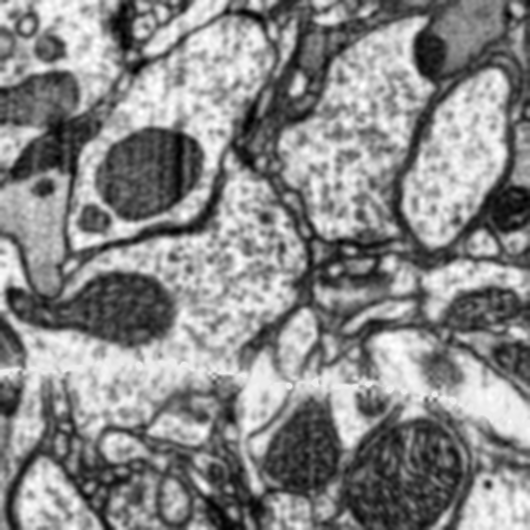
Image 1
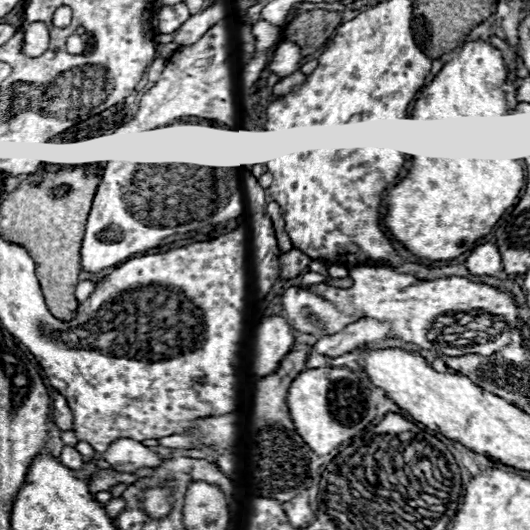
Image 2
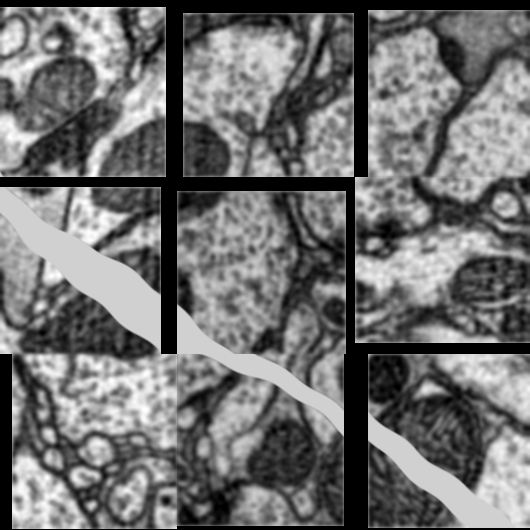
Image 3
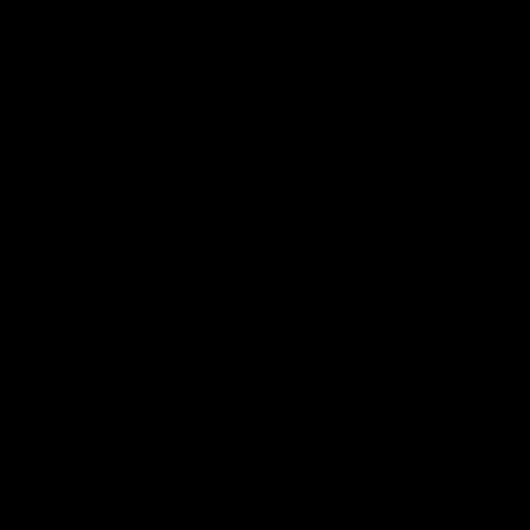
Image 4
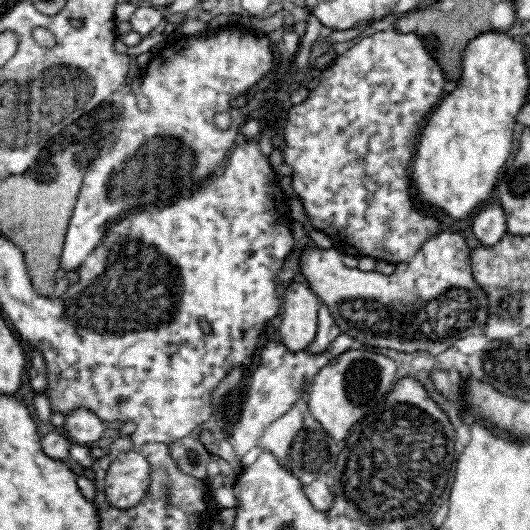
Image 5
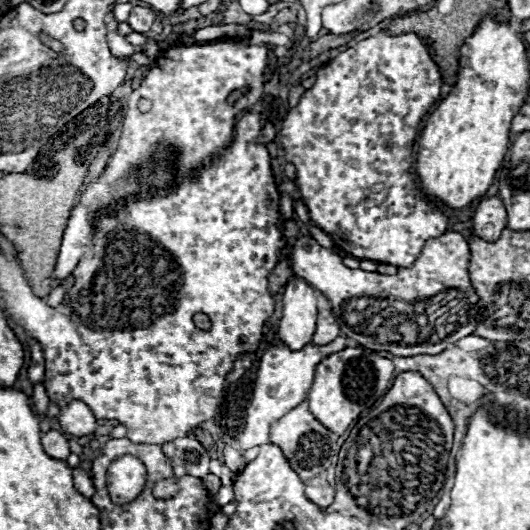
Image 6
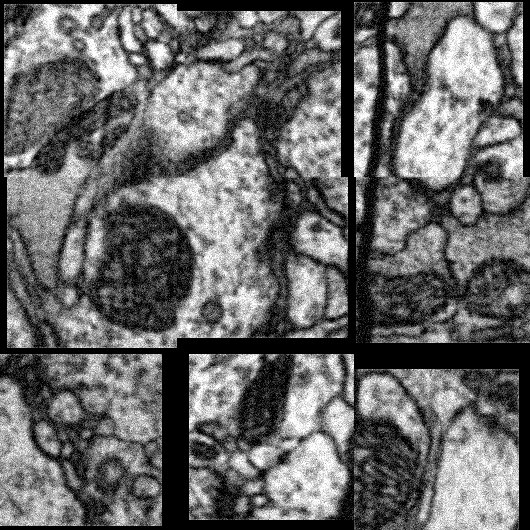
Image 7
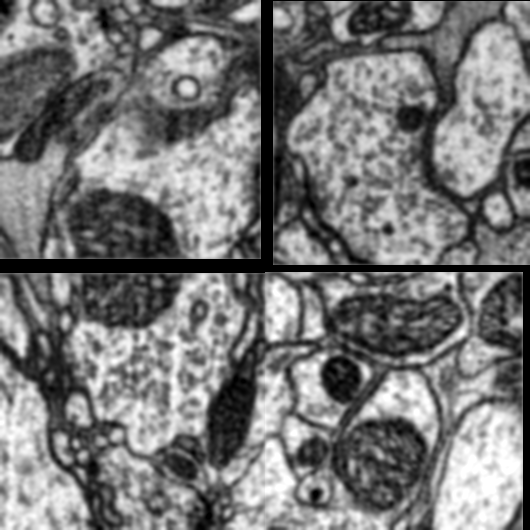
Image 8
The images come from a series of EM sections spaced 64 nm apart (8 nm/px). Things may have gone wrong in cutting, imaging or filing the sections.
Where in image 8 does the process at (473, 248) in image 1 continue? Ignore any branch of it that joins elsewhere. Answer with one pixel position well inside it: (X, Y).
(497, 213)

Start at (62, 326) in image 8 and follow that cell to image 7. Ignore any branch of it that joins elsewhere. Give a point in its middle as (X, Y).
(70, 294)

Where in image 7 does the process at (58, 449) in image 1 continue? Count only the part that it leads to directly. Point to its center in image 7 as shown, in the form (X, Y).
(47, 436)

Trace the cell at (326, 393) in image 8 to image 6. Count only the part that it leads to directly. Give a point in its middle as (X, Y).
(348, 382)

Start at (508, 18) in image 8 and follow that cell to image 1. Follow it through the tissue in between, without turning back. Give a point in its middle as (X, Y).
(519, 11)

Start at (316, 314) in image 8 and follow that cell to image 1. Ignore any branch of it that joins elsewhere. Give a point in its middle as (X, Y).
(298, 453)

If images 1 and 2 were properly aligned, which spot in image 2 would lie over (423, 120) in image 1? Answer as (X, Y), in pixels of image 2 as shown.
(418, 101)

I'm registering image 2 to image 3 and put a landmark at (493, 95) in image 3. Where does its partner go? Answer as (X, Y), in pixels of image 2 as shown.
(459, 71)

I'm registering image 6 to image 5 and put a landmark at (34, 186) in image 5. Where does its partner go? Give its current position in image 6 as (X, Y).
(34, 186)

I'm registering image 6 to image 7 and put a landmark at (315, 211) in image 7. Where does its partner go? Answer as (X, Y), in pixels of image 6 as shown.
(305, 228)

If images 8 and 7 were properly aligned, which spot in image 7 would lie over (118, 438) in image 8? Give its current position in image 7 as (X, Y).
(105, 428)

